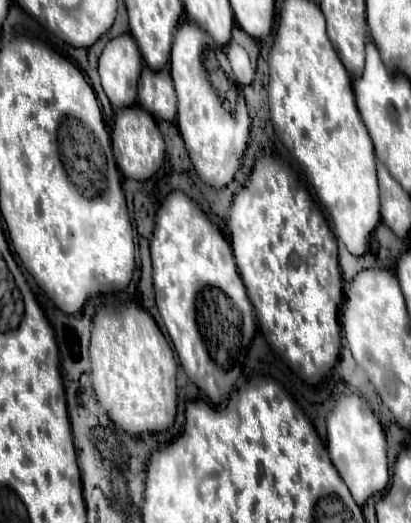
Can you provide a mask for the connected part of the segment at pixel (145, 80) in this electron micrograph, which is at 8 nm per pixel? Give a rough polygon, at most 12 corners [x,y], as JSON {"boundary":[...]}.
{"boundary":[[148,71],[138,103],[154,117],[174,121],[176,89],[170,71]]}

